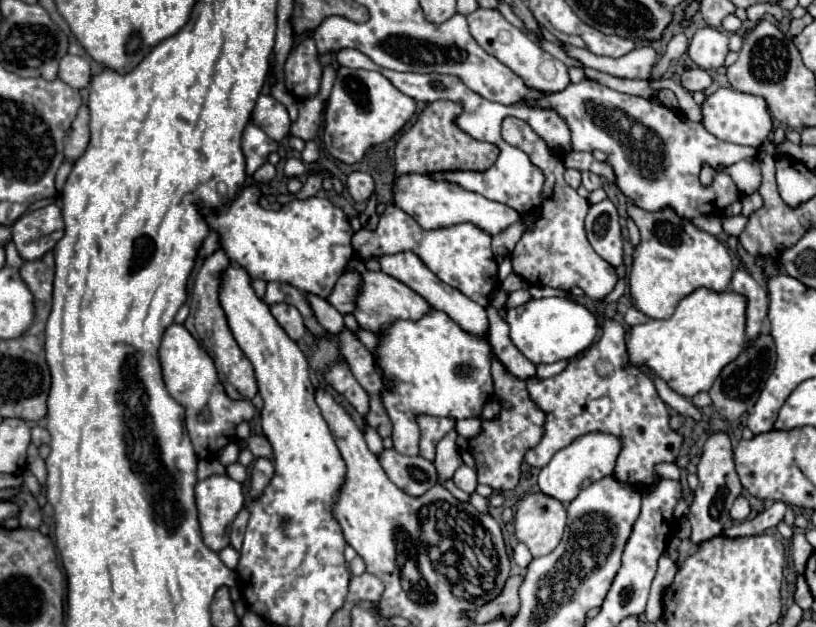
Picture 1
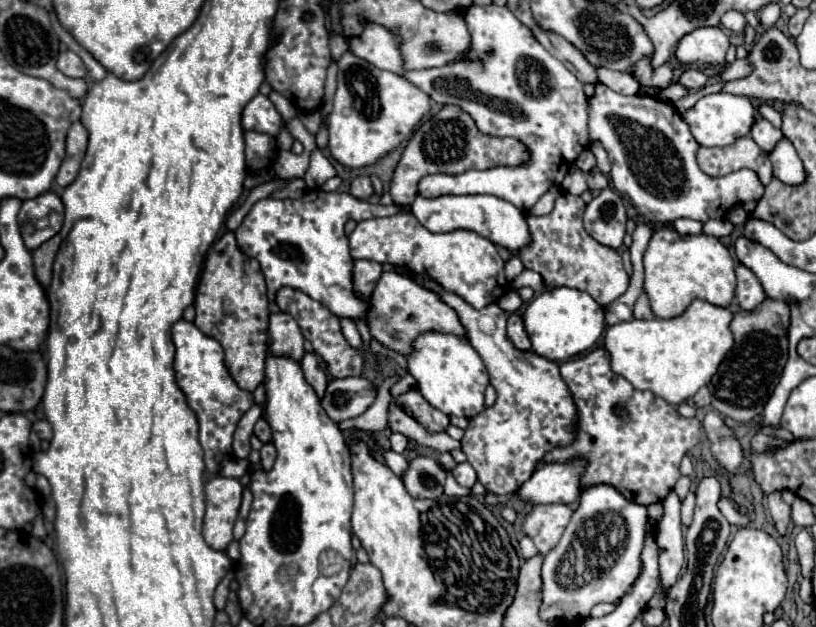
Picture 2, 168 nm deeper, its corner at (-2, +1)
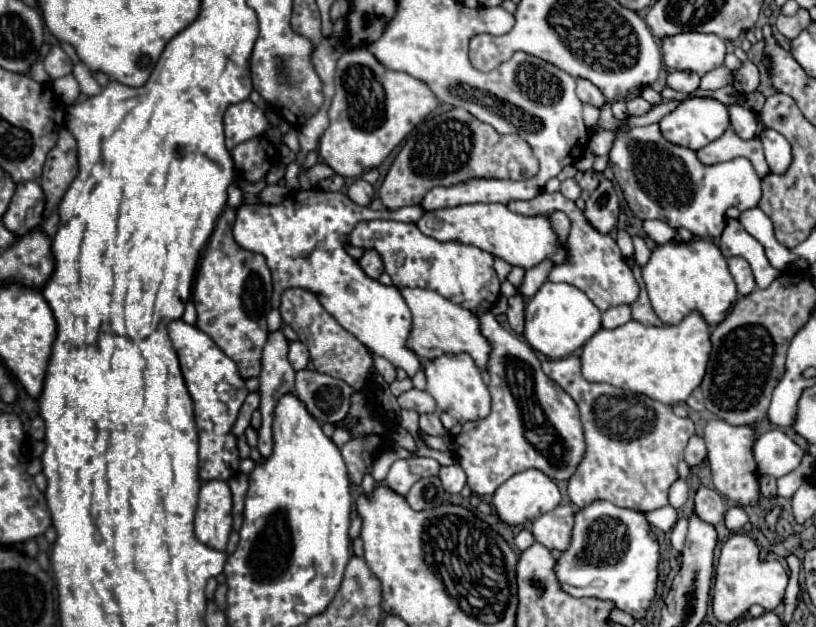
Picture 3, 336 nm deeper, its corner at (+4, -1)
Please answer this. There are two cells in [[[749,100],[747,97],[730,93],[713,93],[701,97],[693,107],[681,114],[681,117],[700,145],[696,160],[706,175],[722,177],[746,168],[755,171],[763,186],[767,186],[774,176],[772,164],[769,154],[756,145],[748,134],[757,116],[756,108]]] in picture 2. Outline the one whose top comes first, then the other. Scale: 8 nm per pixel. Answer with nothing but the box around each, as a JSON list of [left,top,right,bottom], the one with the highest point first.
[[681,93,757,147],[696,134,774,186]]

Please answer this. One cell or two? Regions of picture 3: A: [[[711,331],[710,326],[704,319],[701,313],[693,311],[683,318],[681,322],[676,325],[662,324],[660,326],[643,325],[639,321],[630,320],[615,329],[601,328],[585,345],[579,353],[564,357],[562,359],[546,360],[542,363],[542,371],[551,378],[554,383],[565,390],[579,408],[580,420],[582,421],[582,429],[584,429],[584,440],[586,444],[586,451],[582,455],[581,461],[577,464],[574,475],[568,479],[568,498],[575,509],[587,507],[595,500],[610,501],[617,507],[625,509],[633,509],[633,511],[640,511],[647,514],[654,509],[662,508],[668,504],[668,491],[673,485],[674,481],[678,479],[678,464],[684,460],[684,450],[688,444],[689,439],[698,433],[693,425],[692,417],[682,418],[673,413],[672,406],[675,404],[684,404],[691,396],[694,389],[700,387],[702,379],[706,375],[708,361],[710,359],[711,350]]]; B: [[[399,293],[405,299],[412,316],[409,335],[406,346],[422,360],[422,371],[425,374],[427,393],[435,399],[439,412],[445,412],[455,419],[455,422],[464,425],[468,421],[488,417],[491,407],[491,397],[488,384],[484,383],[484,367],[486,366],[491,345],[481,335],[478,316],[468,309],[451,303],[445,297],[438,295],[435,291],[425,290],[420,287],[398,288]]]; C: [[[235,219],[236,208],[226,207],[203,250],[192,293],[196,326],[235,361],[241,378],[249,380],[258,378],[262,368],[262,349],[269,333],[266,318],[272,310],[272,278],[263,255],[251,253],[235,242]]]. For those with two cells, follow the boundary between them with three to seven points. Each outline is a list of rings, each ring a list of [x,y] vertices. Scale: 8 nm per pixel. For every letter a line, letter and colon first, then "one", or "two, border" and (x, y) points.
A: two, border (579, 353), (581, 373), (588, 380), (606, 382), (645, 394), (671, 406)
B: two, border (422, 360), (440, 355), (443, 352), (466, 352), (482, 371)
C: one

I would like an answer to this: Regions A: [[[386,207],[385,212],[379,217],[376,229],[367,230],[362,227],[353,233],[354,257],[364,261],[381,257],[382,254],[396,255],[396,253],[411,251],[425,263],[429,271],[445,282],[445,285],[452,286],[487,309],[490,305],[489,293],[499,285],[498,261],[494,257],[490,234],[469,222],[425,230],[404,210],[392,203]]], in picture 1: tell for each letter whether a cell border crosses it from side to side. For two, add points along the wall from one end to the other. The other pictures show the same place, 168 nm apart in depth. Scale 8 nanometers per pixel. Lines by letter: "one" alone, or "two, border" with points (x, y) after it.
A: one

